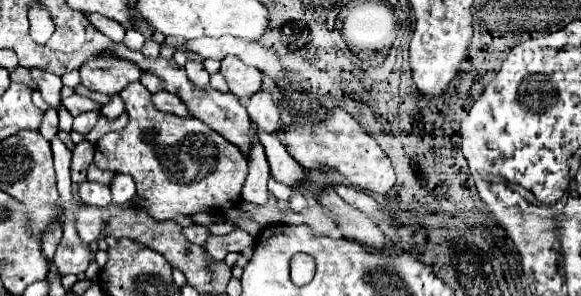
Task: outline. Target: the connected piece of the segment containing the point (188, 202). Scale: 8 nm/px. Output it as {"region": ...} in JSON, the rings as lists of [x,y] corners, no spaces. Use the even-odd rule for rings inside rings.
{"region":[[[131,82],[121,94],[129,124],[123,130],[105,134],[95,144],[95,164],[103,170],[115,174],[129,174],[137,184],[137,194],[147,202],[147,212],[155,220],[171,220],[177,214],[191,216],[195,212],[227,212],[233,208],[239,198],[248,172],[247,161],[240,150],[215,130],[205,126],[197,118],[179,118],[173,114],[159,112],[153,102],[149,102],[151,92],[141,82]]]}

